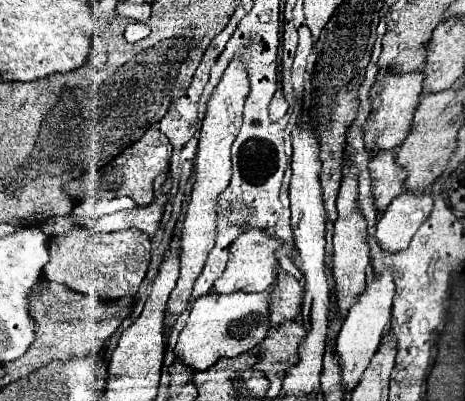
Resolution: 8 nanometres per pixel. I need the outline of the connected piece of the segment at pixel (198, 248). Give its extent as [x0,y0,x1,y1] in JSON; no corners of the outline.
[165,56,251,328]

